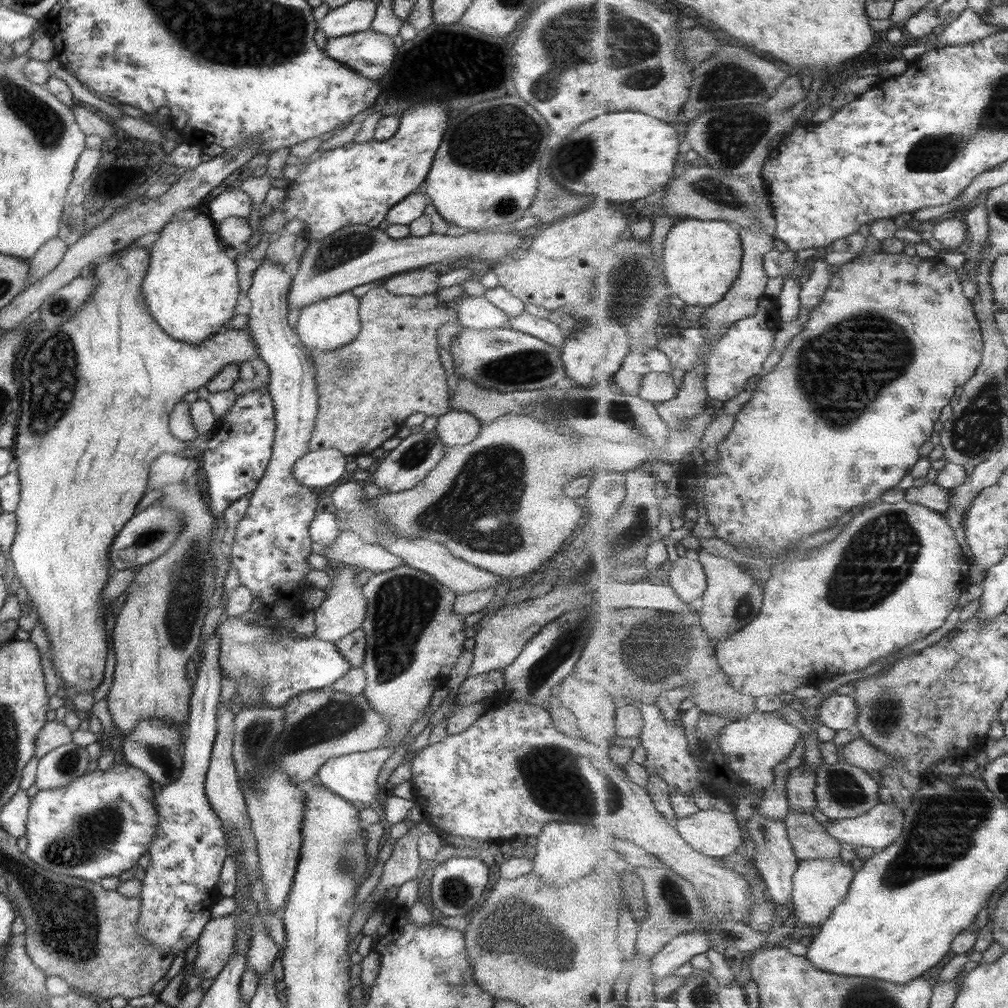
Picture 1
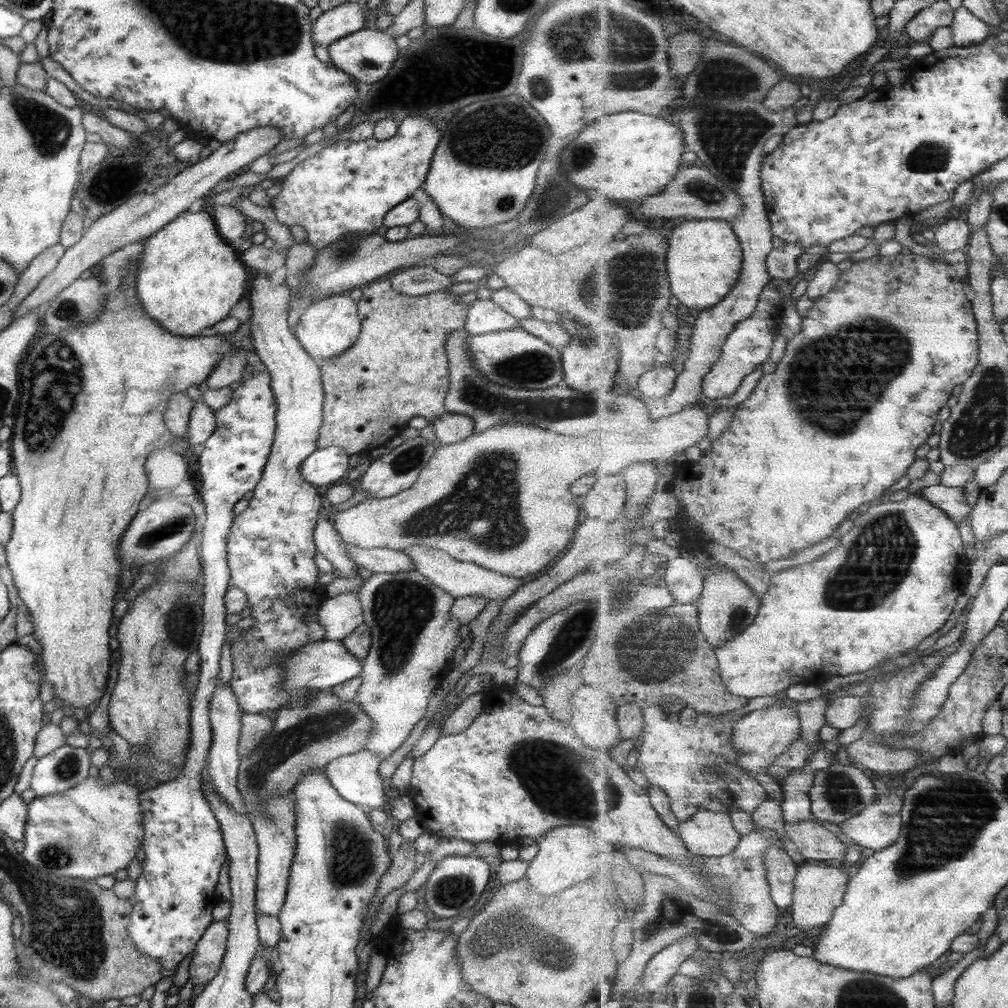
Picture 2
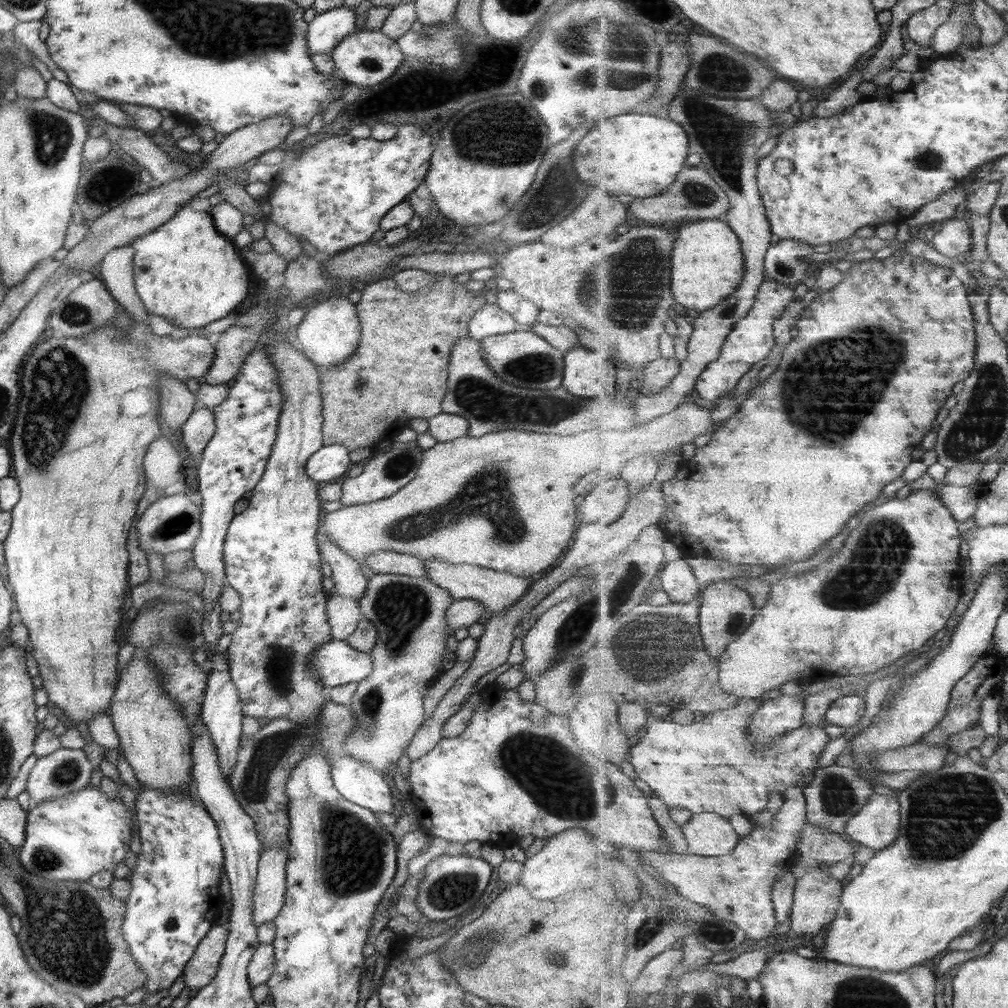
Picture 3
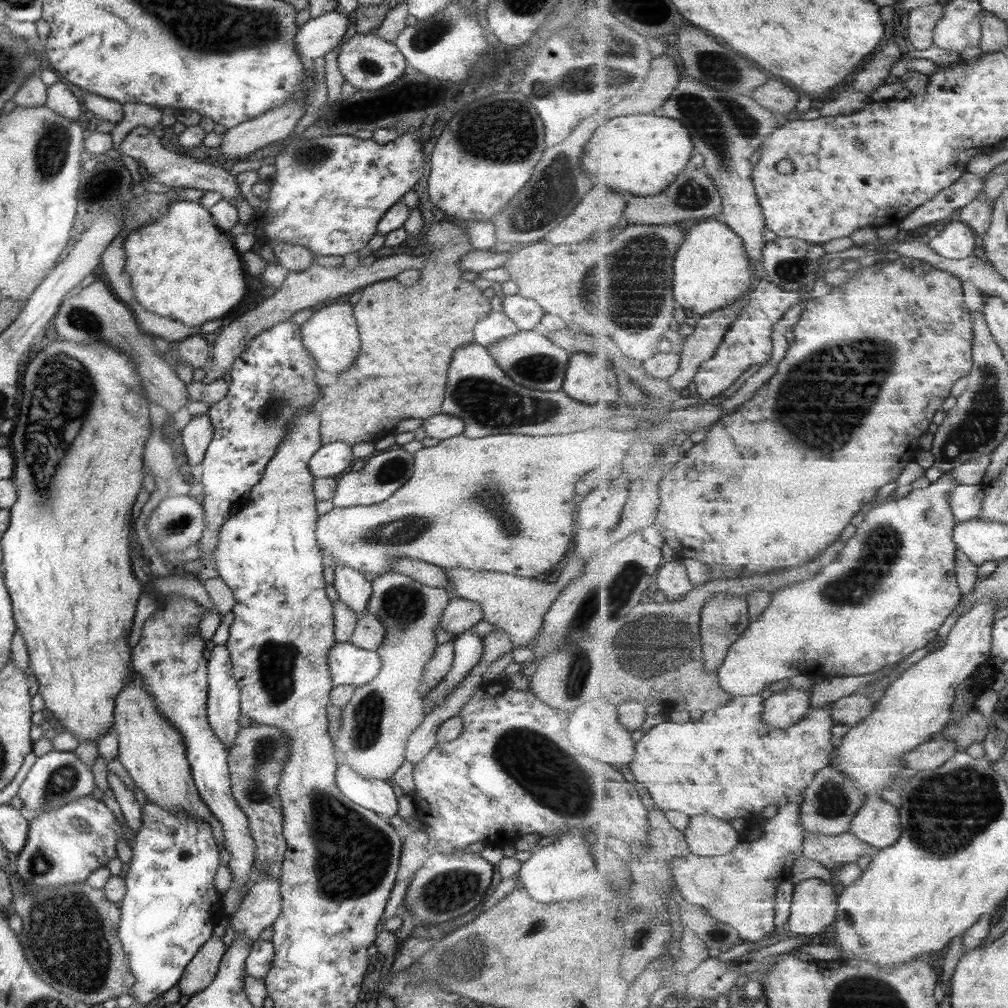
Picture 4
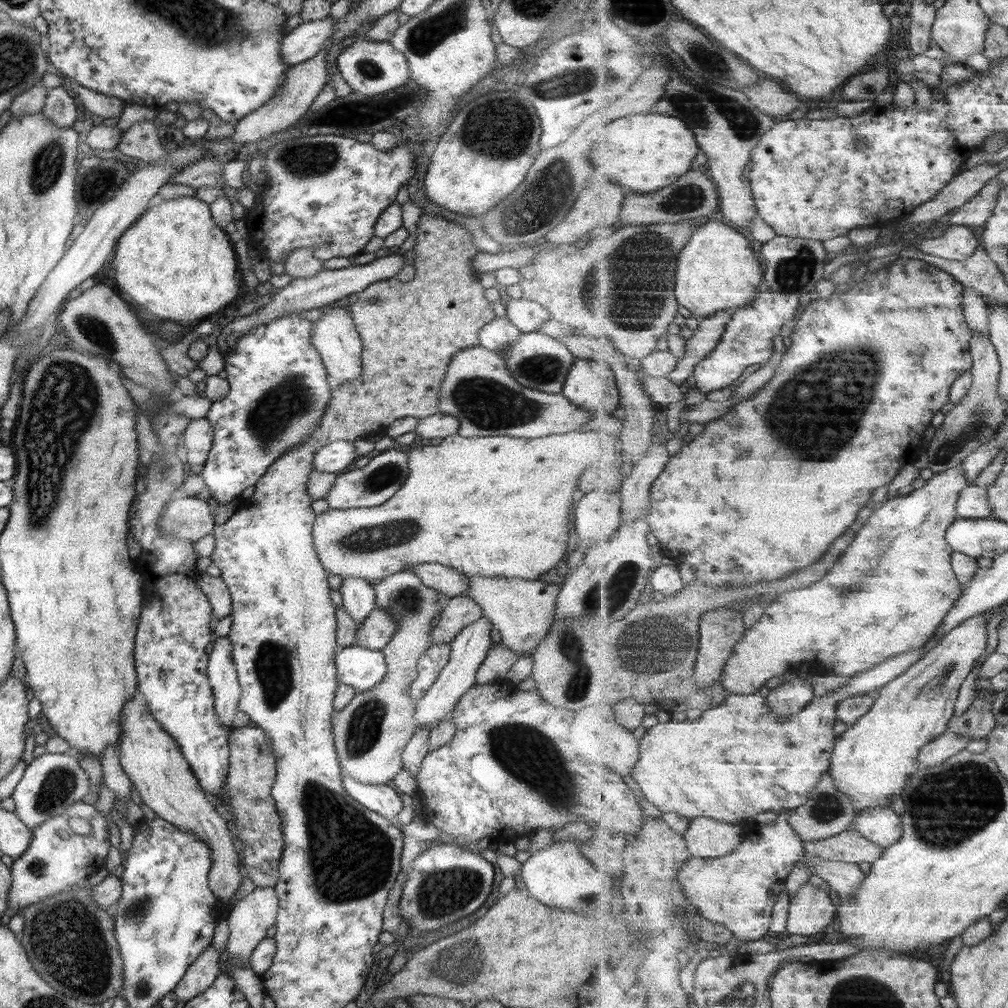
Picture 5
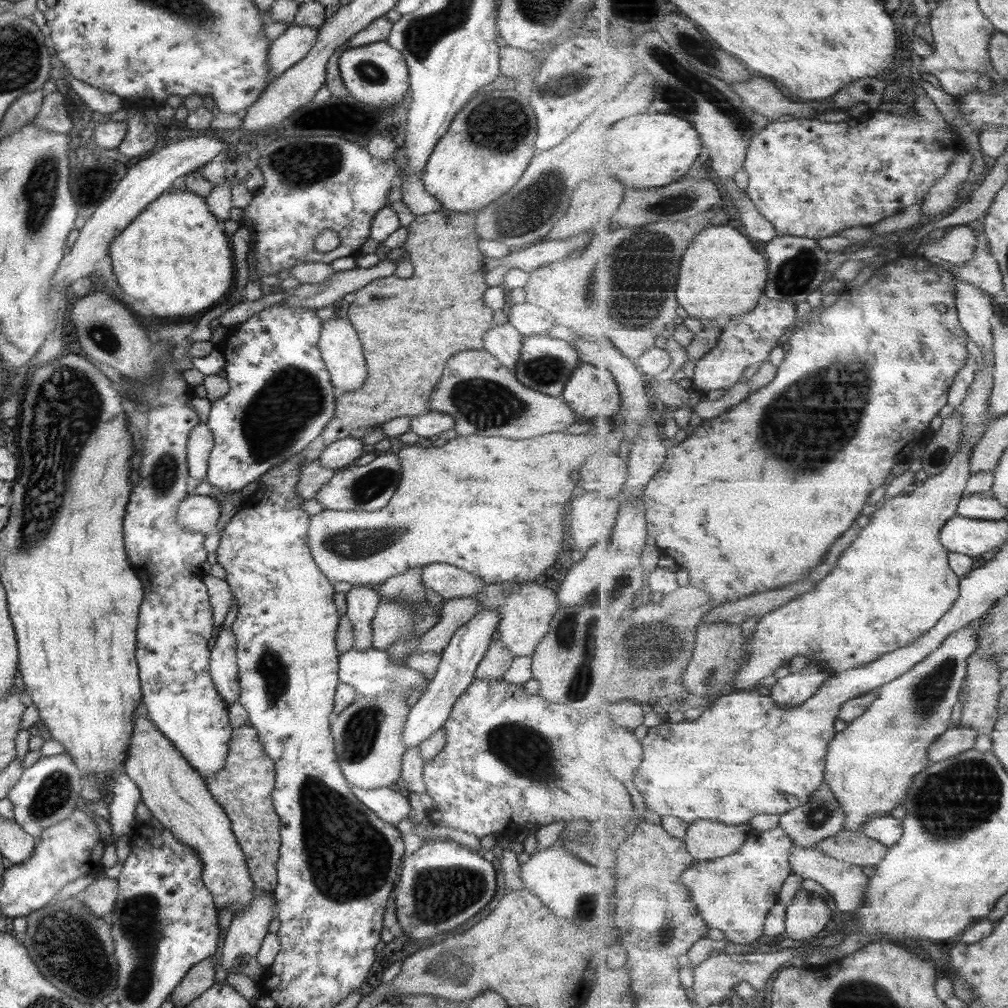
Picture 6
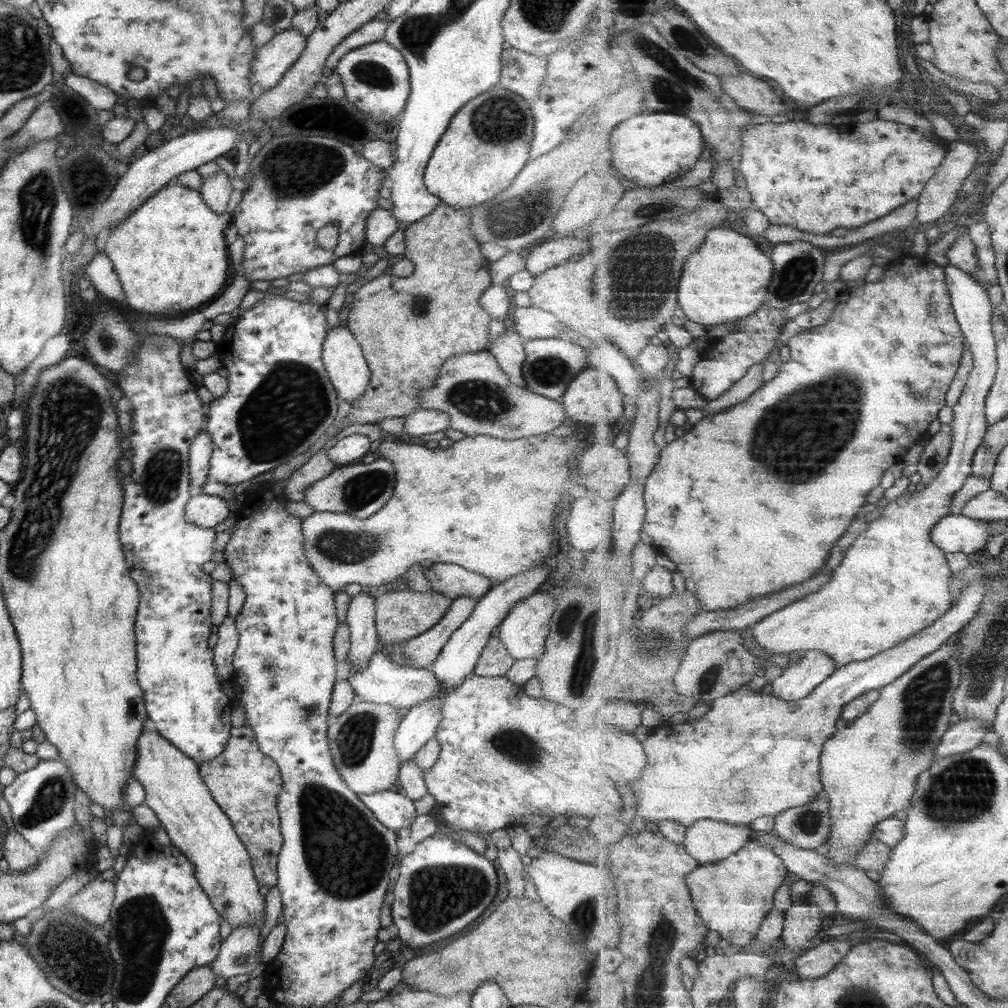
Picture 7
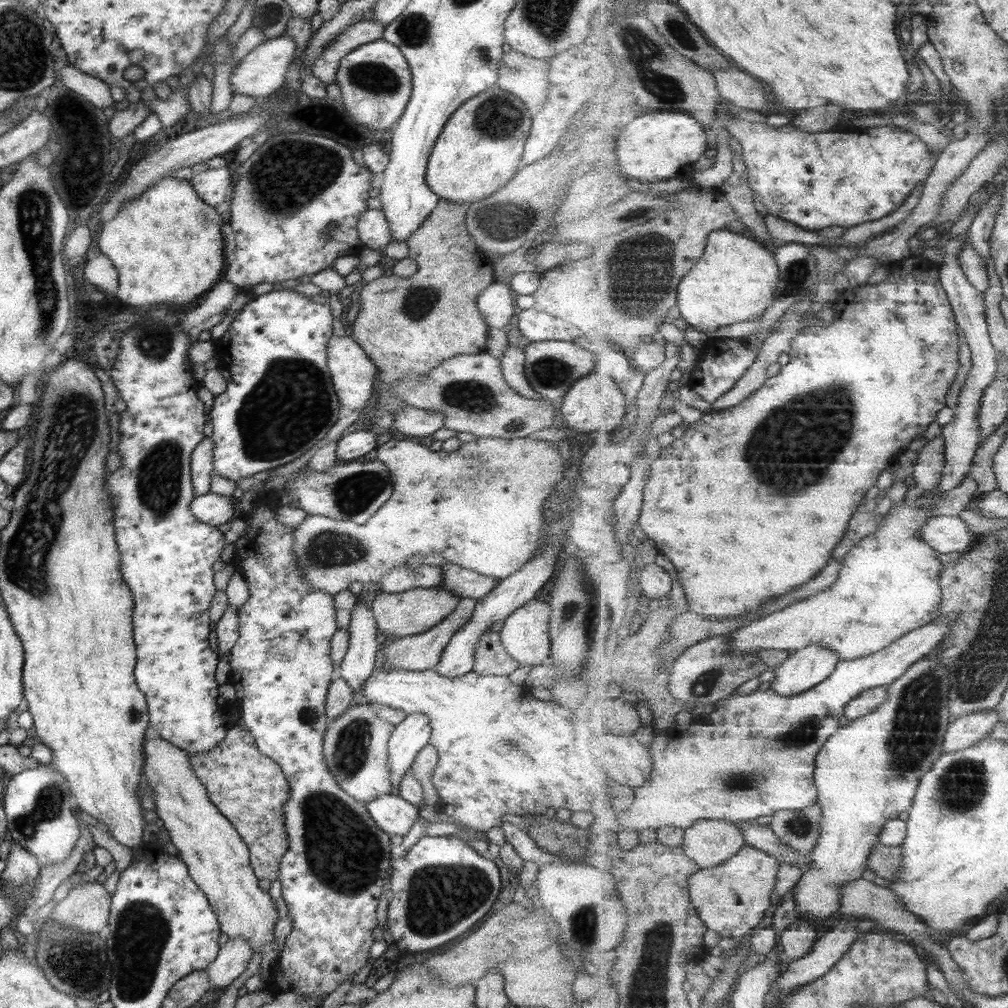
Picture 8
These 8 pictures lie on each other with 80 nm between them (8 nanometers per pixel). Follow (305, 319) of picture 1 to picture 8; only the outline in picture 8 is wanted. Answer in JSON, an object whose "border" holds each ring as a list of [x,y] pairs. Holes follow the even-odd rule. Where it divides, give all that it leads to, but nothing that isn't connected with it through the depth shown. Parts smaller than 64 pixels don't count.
{"border":[[[332,334],[326,344],[326,365],[340,406],[349,410],[362,410],[373,394],[373,381],[376,375],[376,366],[365,356],[362,348],[346,334]]]}

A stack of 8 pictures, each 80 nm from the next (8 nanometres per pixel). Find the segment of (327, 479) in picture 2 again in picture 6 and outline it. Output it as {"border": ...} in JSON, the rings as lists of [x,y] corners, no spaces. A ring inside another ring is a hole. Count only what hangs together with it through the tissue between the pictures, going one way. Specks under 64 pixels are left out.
{"border":[[[351,437],[333,441],[319,454],[319,465],[323,468],[344,469],[351,464],[353,460],[360,458],[364,453],[362,451],[363,441]]]}

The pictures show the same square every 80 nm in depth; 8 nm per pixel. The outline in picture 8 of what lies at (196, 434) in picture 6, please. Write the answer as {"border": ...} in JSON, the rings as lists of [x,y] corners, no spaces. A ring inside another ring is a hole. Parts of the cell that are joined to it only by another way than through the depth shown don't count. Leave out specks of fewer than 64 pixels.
{"border":[[[203,437],[191,452],[190,483],[195,497],[209,492],[209,476],[213,473],[213,448],[212,440]]]}

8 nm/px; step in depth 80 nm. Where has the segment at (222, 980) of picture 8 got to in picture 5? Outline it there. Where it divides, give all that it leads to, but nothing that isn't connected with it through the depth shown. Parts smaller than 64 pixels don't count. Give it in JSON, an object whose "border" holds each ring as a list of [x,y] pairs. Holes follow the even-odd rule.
{"border":[[[255,887],[250,894],[227,909],[228,913],[225,919],[229,926],[229,937],[226,951],[228,952],[227,966],[229,968],[239,967],[250,970],[248,956],[253,948],[267,937],[267,929],[275,924],[277,910],[278,900],[273,887]]]}

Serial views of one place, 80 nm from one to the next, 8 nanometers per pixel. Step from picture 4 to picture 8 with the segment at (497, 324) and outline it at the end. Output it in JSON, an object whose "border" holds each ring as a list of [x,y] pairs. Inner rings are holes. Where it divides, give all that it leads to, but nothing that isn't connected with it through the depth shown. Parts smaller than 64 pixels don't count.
{"border":[[[507,343],[498,359],[505,383],[513,392],[517,392],[519,396],[529,398],[529,400],[541,400],[535,390],[529,387],[525,378],[523,372],[524,351],[521,348]]]}

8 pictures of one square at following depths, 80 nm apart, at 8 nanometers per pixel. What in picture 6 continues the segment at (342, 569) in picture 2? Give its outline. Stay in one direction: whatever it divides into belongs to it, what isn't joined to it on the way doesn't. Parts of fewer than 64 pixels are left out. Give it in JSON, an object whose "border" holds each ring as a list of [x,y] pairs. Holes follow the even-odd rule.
{"border":[[[353,585],[344,594],[346,615],[352,624],[353,646],[355,650],[365,650],[371,646],[370,620],[375,614],[380,598],[367,585]]]}

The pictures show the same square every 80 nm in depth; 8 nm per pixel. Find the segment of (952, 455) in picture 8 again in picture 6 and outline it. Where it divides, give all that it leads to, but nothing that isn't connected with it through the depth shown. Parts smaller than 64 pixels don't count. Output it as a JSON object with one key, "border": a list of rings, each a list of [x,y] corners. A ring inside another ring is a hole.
{"border":[[[960,278],[957,283],[957,308],[963,328],[984,354],[984,368],[975,372],[975,379],[958,407],[963,422],[964,442],[949,466],[937,476],[928,477],[923,485],[908,494],[886,499],[877,506],[870,523],[864,527],[852,545],[841,555],[838,565],[819,582],[814,591],[796,596],[787,605],[764,614],[758,622],[753,640],[745,644],[748,659],[739,678],[734,681],[737,691],[755,690],[759,682],[777,672],[779,666],[789,664],[797,655],[808,659],[826,660],[834,674],[853,668],[865,667],[880,656],[905,648],[929,632],[950,610],[960,595],[960,578],[949,568],[949,549],[940,539],[943,526],[949,518],[958,514],[958,506],[971,478],[971,454],[989,426],[989,400],[994,388],[993,324],[995,322],[995,298],[989,293]]]}

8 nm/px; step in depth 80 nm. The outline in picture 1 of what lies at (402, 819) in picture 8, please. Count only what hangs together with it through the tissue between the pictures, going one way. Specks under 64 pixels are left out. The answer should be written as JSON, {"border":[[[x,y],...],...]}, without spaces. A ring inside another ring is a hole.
{"border":[[[398,745],[379,747],[367,752],[355,752],[327,759],[323,764],[319,765],[316,772],[319,784],[322,784],[322,786],[335,796],[359,807],[362,807],[362,804],[365,802],[368,803],[375,799],[381,799],[383,790],[377,788],[375,778],[377,778],[383,762],[395,752]]]}

